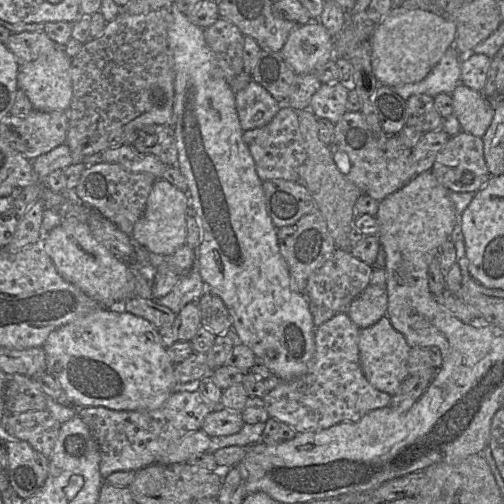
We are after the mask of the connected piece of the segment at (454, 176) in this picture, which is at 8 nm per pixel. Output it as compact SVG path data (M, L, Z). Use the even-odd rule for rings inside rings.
M463 130L451 136L437 154L431 171L451 191L476 193L491 176L482 137Z

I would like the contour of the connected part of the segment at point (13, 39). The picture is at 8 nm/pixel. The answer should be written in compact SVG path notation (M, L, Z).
M44 31L11 33L5 44L14 54L18 65L37 59L55 45Z

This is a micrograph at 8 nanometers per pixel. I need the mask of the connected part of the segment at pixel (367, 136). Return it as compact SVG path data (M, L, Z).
M347 110L335 123L329 147L338 169L358 187L362 194L377 201L396 192L416 176L411 149L402 143L398 135L374 133L360 111Z

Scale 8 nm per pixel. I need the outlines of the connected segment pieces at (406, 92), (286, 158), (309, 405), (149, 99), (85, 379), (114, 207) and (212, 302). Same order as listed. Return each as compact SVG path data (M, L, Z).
M452 45L424 79L391 88L405 101L417 94L426 94L431 97L440 93L451 94L462 83L461 64L461 55Z
M283 105L270 123L243 131L242 137L262 182L273 179L300 181L299 168L306 159L306 150L299 128L299 113L296 110L288 105Z
M337 313L319 325L314 333L314 353L305 373L289 380L273 375L263 380L265 395L262 400L269 418L289 425L298 434L319 431L341 422L356 422L366 413L388 406L391 395L374 388L362 372L358 348L359 331L360 328L351 321L347 313Z
M169 6L163 7L147 14L129 14L122 11L118 16L107 22L102 34L82 45L78 54L71 59L70 76L72 80L72 98L68 108L68 131L66 136L66 145L69 147L74 163L80 163L84 158L99 154L105 150L120 147L125 144L132 144L138 138L138 132L145 126L157 124L172 124L173 105L174 105L174 62L172 54L168 47L168 29L172 22L172 15Z
M100 307L96 309L84 317L52 331L42 348L46 354L47 371L58 381L75 407L105 407L116 411L152 411L160 408L172 392L176 391L178 385L174 374L175 365L167 353L167 348L162 342L158 329L146 319L126 312L122 308Z
M96 163L87 166L81 175L81 179L74 190L74 197L84 205L96 210L107 220L111 221L123 233L132 235L134 226L142 216L149 194L156 178L149 173L131 172L117 163Z
M203 292L198 301L201 325L219 336L233 329L232 318L220 297Z

